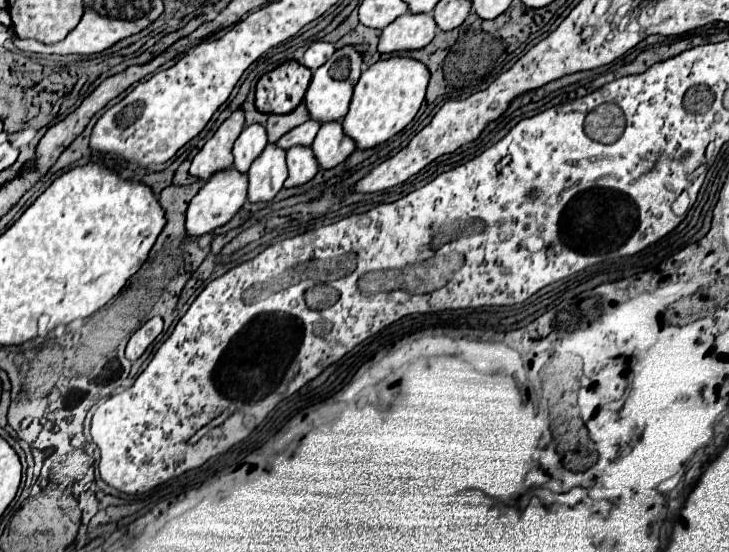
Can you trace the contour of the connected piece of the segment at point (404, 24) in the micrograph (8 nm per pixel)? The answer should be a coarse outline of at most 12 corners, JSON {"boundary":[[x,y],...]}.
{"boundary":[[399,16],[379,38],[381,54],[425,48],[435,20]]}

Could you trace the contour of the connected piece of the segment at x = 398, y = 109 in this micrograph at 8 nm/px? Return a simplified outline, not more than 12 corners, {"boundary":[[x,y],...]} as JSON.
{"boundary":[[401,56],[355,84],[343,134],[369,150],[423,104],[429,72]]}

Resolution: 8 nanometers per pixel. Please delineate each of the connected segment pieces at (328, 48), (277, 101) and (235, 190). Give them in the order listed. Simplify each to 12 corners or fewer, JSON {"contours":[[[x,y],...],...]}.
{"contours":[[[315,42],[305,52],[309,70],[323,66],[335,52],[329,42]],[[285,62],[257,82],[255,108],[289,114],[311,72]],[[247,174],[213,176],[189,204],[187,236],[211,234],[245,204]]]}

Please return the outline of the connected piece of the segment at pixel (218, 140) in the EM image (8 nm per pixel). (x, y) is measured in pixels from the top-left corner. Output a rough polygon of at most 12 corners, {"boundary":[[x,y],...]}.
{"boundary":[[235,110],[193,158],[189,174],[209,180],[233,164],[243,130]]}

